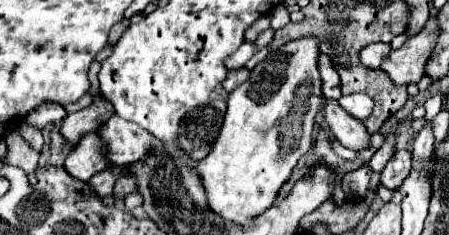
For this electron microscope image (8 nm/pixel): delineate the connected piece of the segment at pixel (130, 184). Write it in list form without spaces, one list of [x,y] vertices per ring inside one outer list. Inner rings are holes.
[[[124,175],[120,181],[116,181],[114,185],[114,197],[116,199],[124,199],[124,195],[134,193],[136,191],[136,179],[132,179],[132,175]]]

